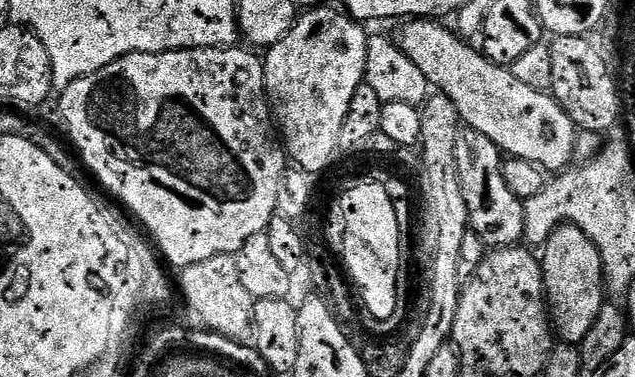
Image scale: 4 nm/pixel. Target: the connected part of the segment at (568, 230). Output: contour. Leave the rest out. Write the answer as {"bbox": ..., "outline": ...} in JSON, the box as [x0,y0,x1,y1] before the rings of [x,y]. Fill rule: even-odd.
{"bbox":[539,224,607,344],"outline":[[[561,224],[551,231],[539,254],[541,275],[545,281],[545,300],[552,329],[556,337],[565,344],[584,343],[586,336],[600,314],[601,307],[607,298],[607,291],[603,285],[600,254],[595,244],[574,224]]]}

